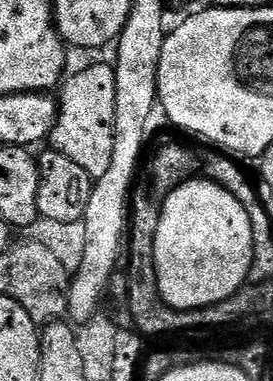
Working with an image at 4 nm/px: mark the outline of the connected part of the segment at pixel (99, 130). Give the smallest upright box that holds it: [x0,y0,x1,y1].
[50,62,114,180]

